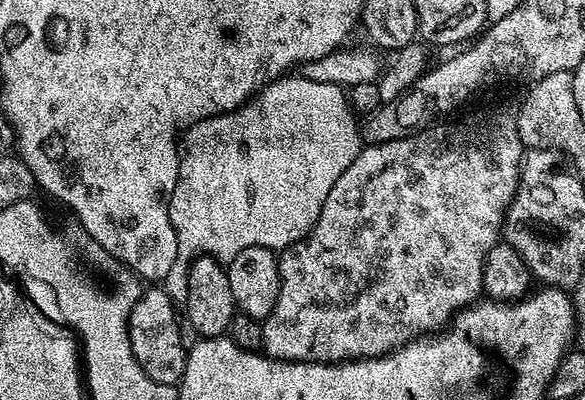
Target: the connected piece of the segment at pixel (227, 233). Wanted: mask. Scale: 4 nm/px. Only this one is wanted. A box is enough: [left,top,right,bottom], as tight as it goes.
[164,76,364,296]

